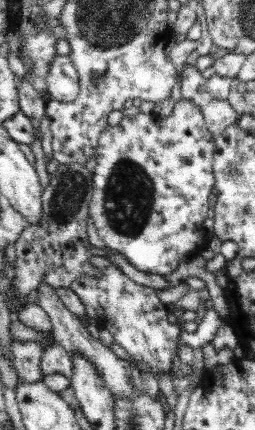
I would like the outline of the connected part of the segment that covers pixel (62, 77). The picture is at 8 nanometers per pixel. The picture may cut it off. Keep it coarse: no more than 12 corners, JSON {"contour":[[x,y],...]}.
{"contour":[[56,53],[43,81],[54,102],[72,103],[79,76],[68,55]]}

